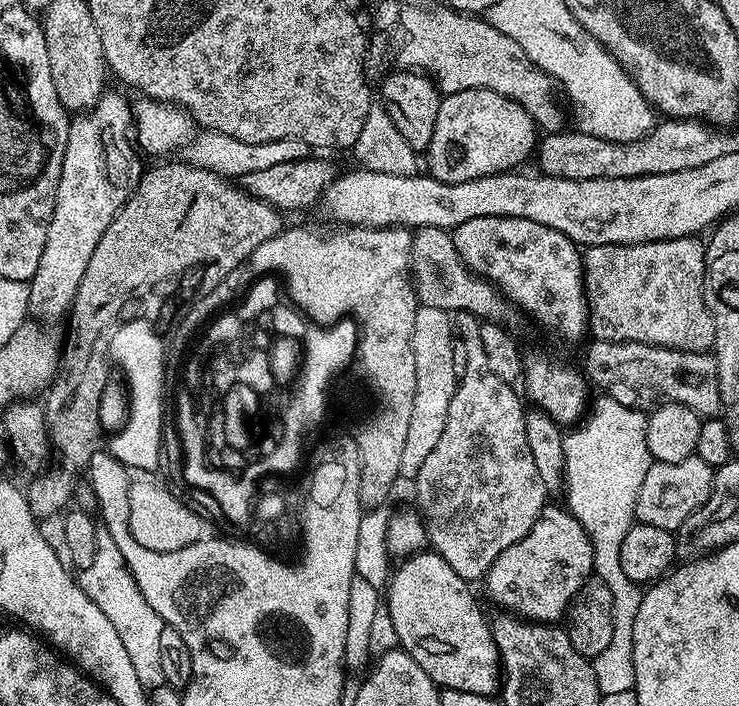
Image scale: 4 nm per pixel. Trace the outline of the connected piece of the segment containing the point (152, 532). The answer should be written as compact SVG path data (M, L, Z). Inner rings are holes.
M129 470L126 474L125 497L130 504L130 513L126 517L125 540L131 540L140 548L145 548L148 555L175 554L195 548L199 540L205 539L204 524L179 500L171 496L158 481L152 472Z

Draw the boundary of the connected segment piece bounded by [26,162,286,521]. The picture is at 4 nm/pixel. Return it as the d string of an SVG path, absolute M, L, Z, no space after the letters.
M160 162L157 168L152 168L143 173L138 182L138 186L130 194L130 198L122 206L122 210L118 210L118 214L114 218L114 222L110 222L110 226L106 226L106 234L102 234L102 238L98 238L98 246L94 246L94 254L90 254L90 262L86 262L86 274L82 274L82 282L76 291L76 297L70 309L68 320L68 341L65 339L62 344L60 353L60 363L56 369L55 377L47 389L46 395L42 400L44 410L44 426L48 430L48 438L50 441L51 451L56 451L56 456L60 459L60 468L52 468L49 472L44 472L41 476L36 476L29 482L26 487L26 495L28 497L28 505L30 510L35 514L37 521L45 520L51 516L59 516L69 507L70 501L73 499L78 483L76 477L76 468L87 469L92 462L92 456L98 450L96 439L102 436L102 429L99 424L99 402L102 399L103 388L108 385L110 375L108 375L108 366L110 368L109 348L111 339L118 332L116 328L116 308L120 308L120 304L124 304L124 296L128 296L128 292L132 292L132 288L136 288L136 284L144 284L144 280L148 280L148 276L156 276L156 272L164 272L164 268L168 268L168 264L164 264L164 256L160 256L160 252L156 252L156 248L184 248L184 260L188 260L188 270L195 269L199 264L208 264L219 262L224 256L224 252L232 252L232 261L227 267L232 270L239 269L245 261L254 254L254 250L258 250L258 246L262 246L262 242L266 242L266 238L274 238L285 227L285 217L282 215L281 209L274 204L268 204L265 200L260 200L256 196L244 191L239 183L233 182L227 176L220 176L217 172L211 172L205 168L196 168L187 162L179 162L180 164L164 164L168 162Z

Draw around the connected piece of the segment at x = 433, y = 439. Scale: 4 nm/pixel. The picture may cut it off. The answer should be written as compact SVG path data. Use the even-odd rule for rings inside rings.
M420 306L416 309L414 318L414 366L418 370L418 386L414 396L414 411L410 414L410 426L406 433L406 450L402 450L402 466L400 475L408 482L415 481L416 475L422 467L422 462L433 453L442 430L446 427L447 411L450 400L457 388L458 375L454 372L454 348L457 341L454 339L453 317L449 313L438 310L434 306Z

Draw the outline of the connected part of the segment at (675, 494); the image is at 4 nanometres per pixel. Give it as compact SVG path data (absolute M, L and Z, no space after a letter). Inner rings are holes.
M691 456L682 462L653 462L650 470L646 470L646 478L642 481L642 490L638 490L636 503L636 520L641 524L662 526L662 530L675 533L710 498L714 469L706 466L702 458Z

